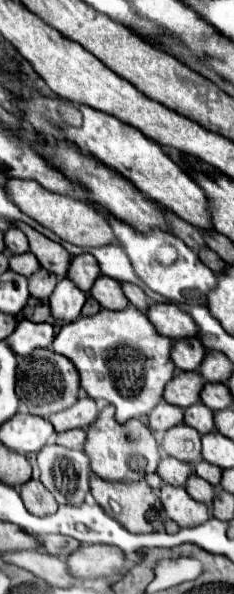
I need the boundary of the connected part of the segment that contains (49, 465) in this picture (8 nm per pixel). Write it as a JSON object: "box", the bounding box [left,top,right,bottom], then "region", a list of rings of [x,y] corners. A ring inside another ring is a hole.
{"box":[37,446,91,504],"region":[[[45,446],[37,454],[43,486],[55,496],[59,504],[79,504],[89,492],[91,466],[81,450],[63,446]]]}

